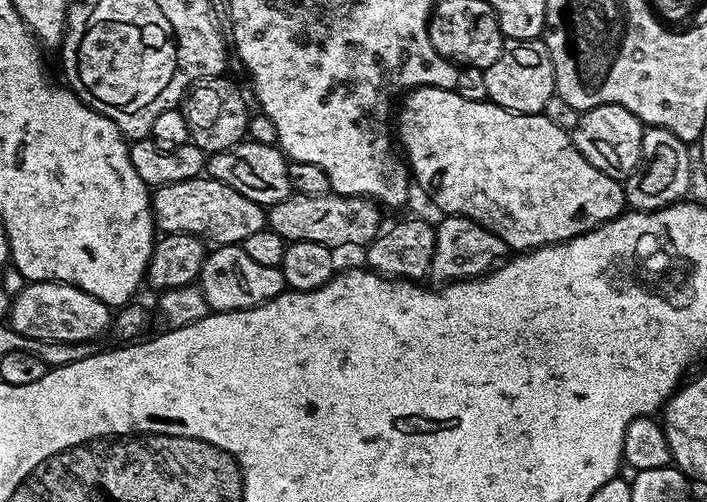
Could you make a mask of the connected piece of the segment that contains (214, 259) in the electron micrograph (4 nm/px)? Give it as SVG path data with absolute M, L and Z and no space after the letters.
M221 244L209 251L198 277L198 286L213 312L237 312L267 304L286 290L284 275L279 267L253 262L239 244Z

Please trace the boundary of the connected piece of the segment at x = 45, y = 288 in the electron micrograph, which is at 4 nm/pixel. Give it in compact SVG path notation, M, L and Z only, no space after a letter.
M33 280L25 283L22 294L12 297L12 308L8 311L7 323L18 334L31 340L61 340L62 342L78 342L87 344L96 342L103 332L109 331L113 313L109 305L91 296L86 290L75 288L69 284L59 284L57 280Z

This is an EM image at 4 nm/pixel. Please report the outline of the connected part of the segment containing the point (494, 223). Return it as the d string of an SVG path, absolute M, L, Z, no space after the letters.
M413 88L399 101L398 123L394 128L395 135L398 137L399 147L406 157L406 163L410 169L410 176L414 181L415 187L417 184L428 195L429 202L440 211L440 214L470 218L474 222L481 224L486 230L490 230L498 238L502 238L502 242L506 242L506 246L510 250L521 253L530 252L533 248L544 248L547 244L561 244L570 238L586 234L604 223L605 220L613 220L614 217L625 211L626 201L623 183L610 178L606 174L602 174L602 170L595 168L576 149L576 144L572 140L571 135L561 130L558 126L554 126L554 122L550 122L550 118L546 118L542 114L535 116L518 114L492 103L487 98L479 99L471 100L470 97L463 96L460 90L450 88Z

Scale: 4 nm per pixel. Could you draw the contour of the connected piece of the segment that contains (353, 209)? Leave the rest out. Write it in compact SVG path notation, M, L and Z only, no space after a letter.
M329 191L324 196L290 194L282 202L271 205L266 212L266 226L285 242L305 240L322 242L322 246L339 250L351 244L367 246L382 231L381 209L373 201L362 196L338 196Z

